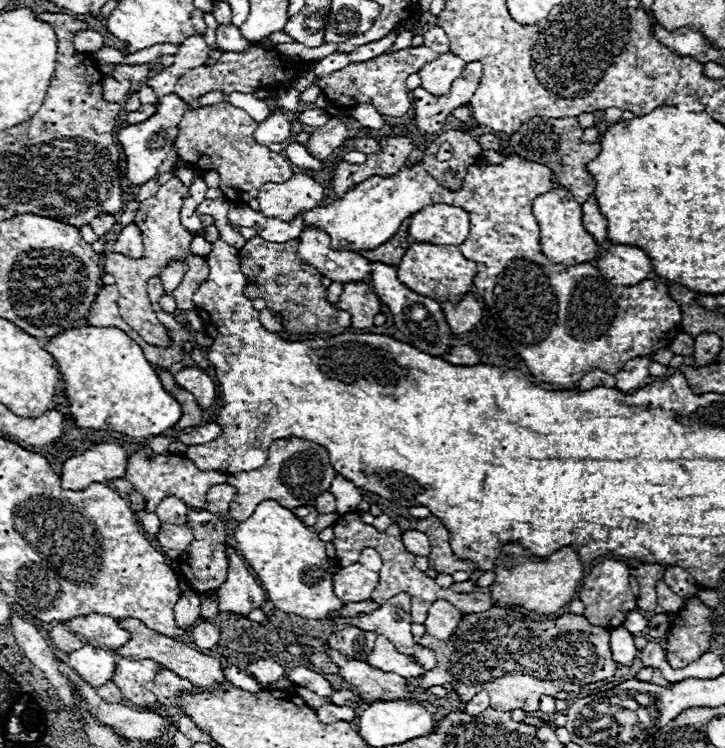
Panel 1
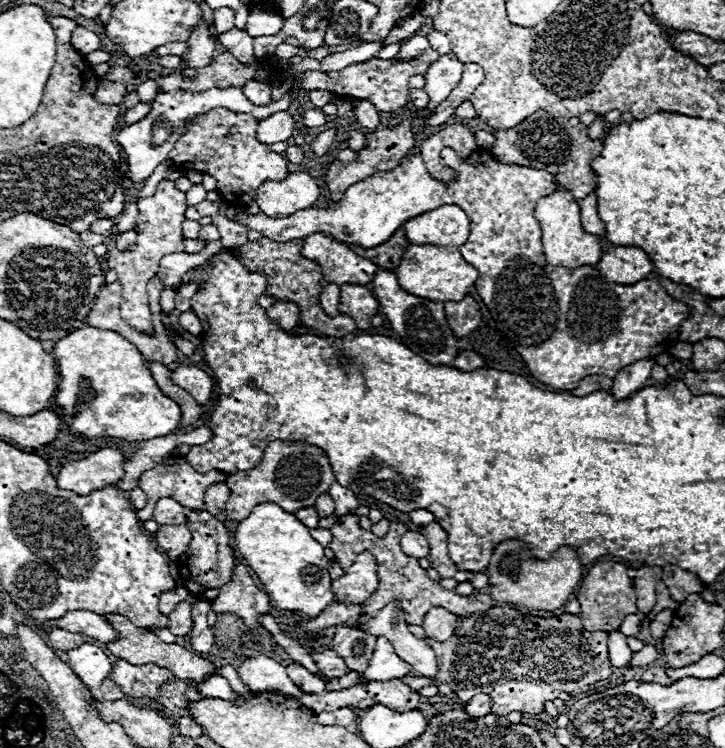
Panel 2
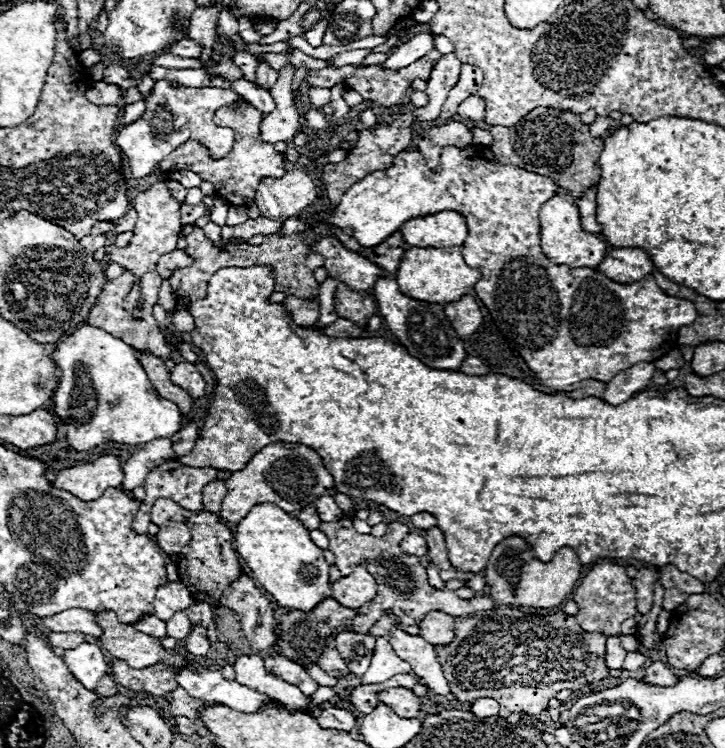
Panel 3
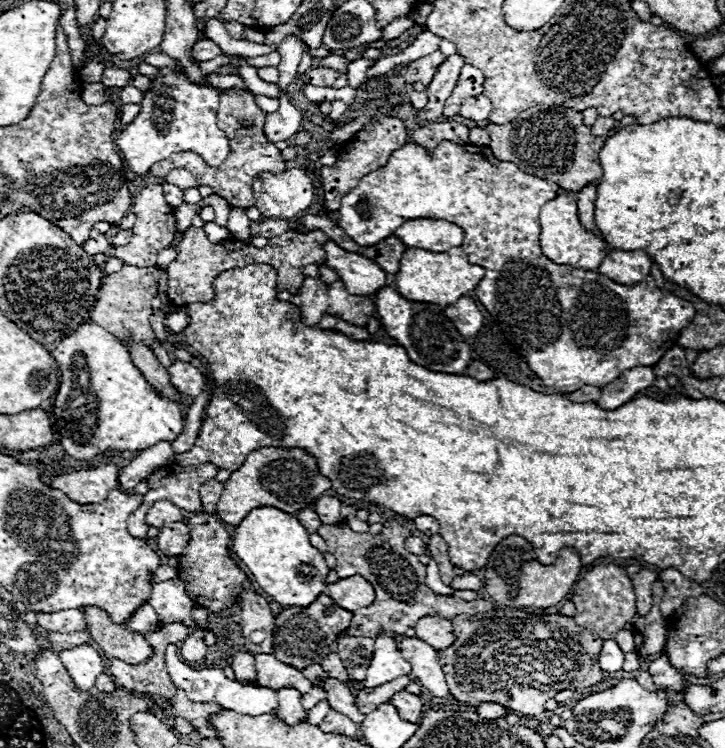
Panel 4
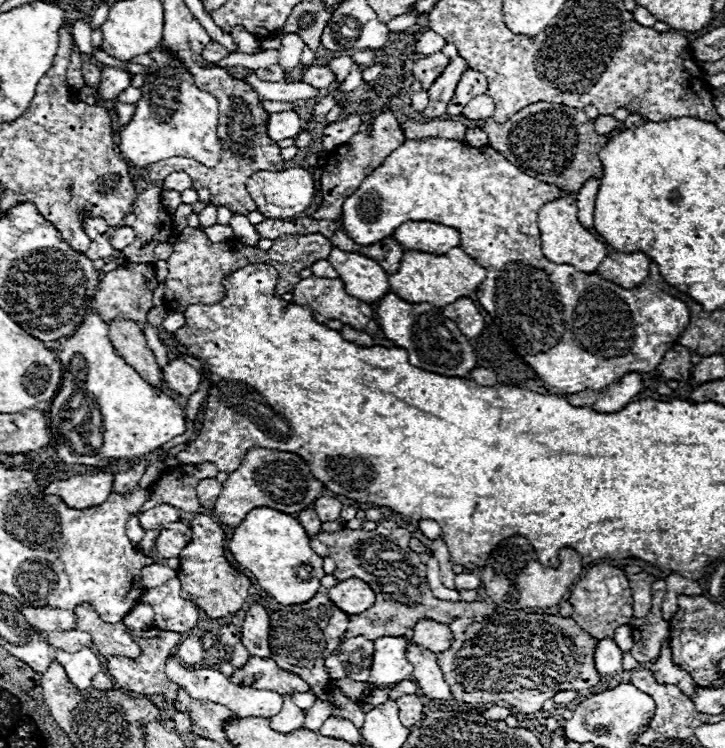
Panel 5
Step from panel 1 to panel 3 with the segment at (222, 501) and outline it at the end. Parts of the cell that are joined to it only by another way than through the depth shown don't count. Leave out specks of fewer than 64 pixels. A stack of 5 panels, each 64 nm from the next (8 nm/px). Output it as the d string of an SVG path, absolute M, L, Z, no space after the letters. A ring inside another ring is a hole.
M214 480L212 484L206 484L204 492L202 492L204 510L208 510L212 514L220 514L220 504L222 504L224 496L226 496L224 480Z

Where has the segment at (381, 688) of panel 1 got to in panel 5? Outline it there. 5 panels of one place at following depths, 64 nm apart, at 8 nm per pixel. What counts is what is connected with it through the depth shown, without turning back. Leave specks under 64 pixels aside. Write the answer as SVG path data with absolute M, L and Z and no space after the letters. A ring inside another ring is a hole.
M408 694L408 696L402 696L396 700L398 708L400 708L400 720L406 728L412 728L412 726L418 726L420 720L424 718L424 712L422 712L422 700L420 696L416 694Z

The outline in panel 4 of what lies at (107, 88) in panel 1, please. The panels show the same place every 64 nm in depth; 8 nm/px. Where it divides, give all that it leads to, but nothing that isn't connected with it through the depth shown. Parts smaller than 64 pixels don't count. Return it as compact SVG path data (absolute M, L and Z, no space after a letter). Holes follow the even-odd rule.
M84 84L82 86L82 98L86 104L92 104L92 106L100 106L104 102L108 102L108 94L106 94L106 88L104 84Z

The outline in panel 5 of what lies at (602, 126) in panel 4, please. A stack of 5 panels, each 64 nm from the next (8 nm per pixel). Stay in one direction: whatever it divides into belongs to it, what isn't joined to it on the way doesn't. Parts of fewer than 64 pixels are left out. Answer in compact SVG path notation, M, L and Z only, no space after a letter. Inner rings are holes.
M598 116L594 120L594 124L596 124L596 132L598 134L610 134L614 128L620 126L620 122L614 116Z

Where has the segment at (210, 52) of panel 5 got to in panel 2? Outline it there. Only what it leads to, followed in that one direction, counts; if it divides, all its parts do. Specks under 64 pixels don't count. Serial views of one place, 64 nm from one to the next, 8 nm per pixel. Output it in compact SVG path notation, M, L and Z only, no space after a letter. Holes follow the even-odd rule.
M170 42L166 46L160 46L154 50L156 56L166 56L166 54L172 54L172 56L184 56L188 52L188 44L186 42Z

